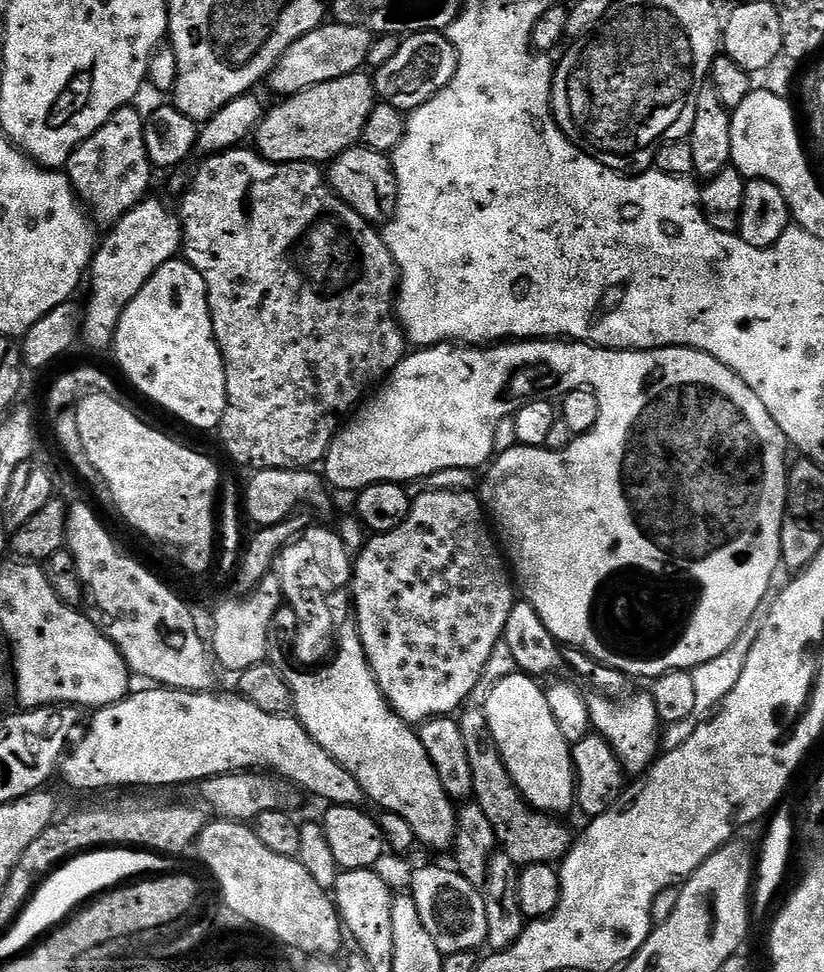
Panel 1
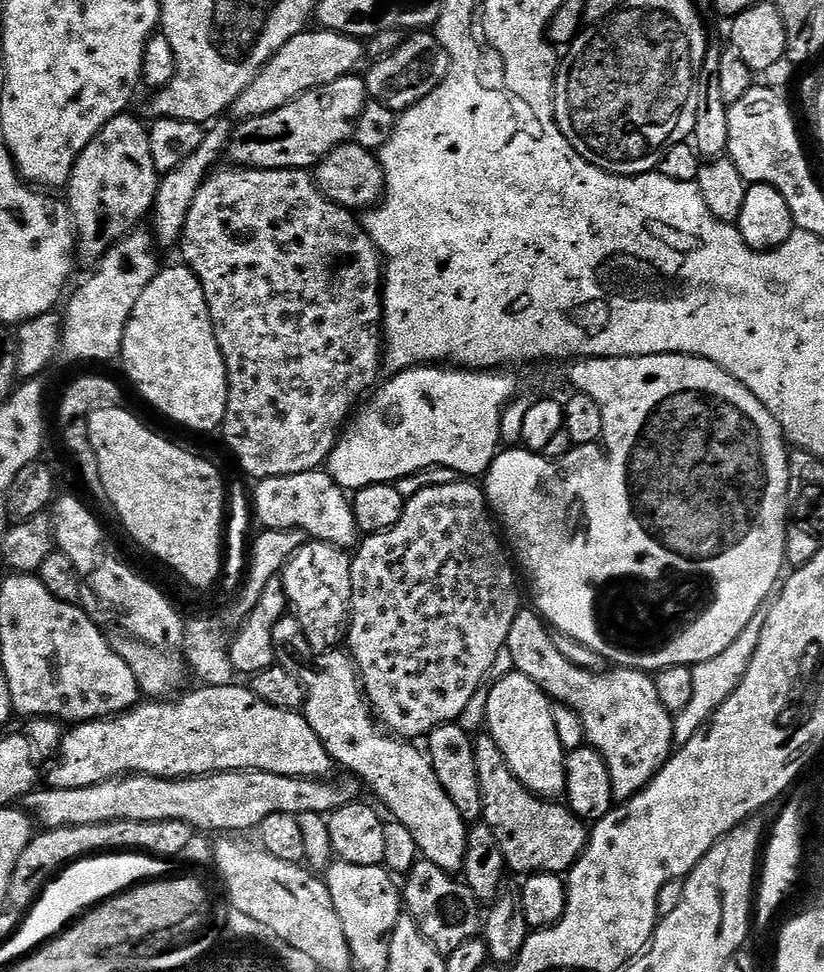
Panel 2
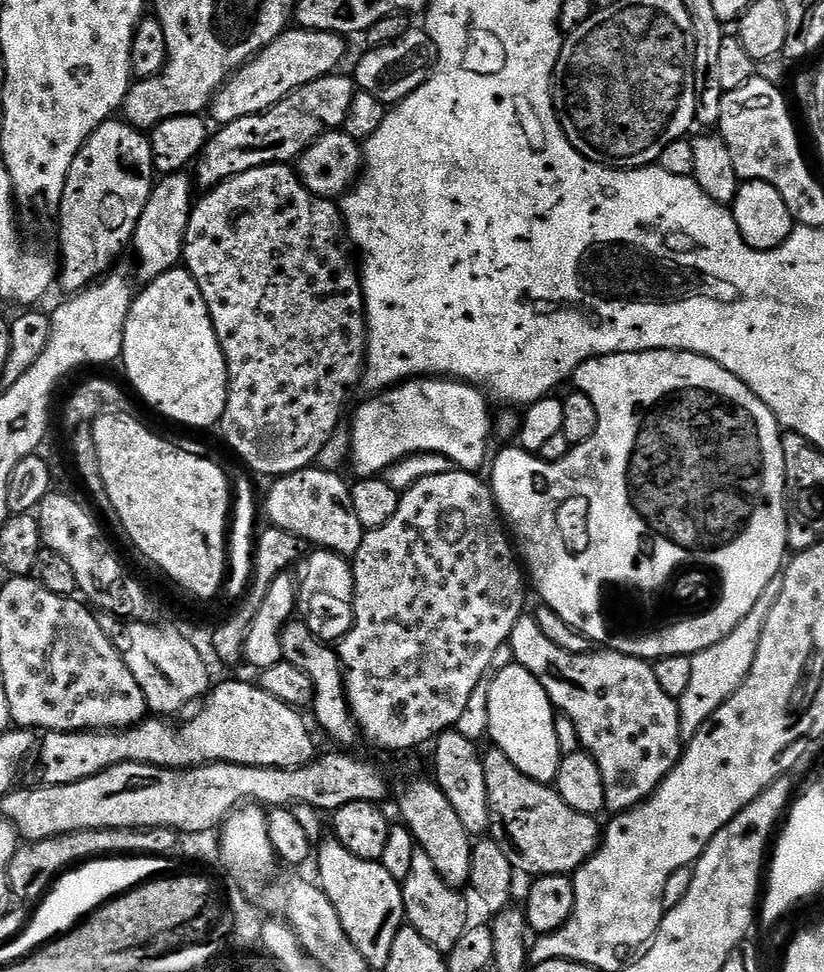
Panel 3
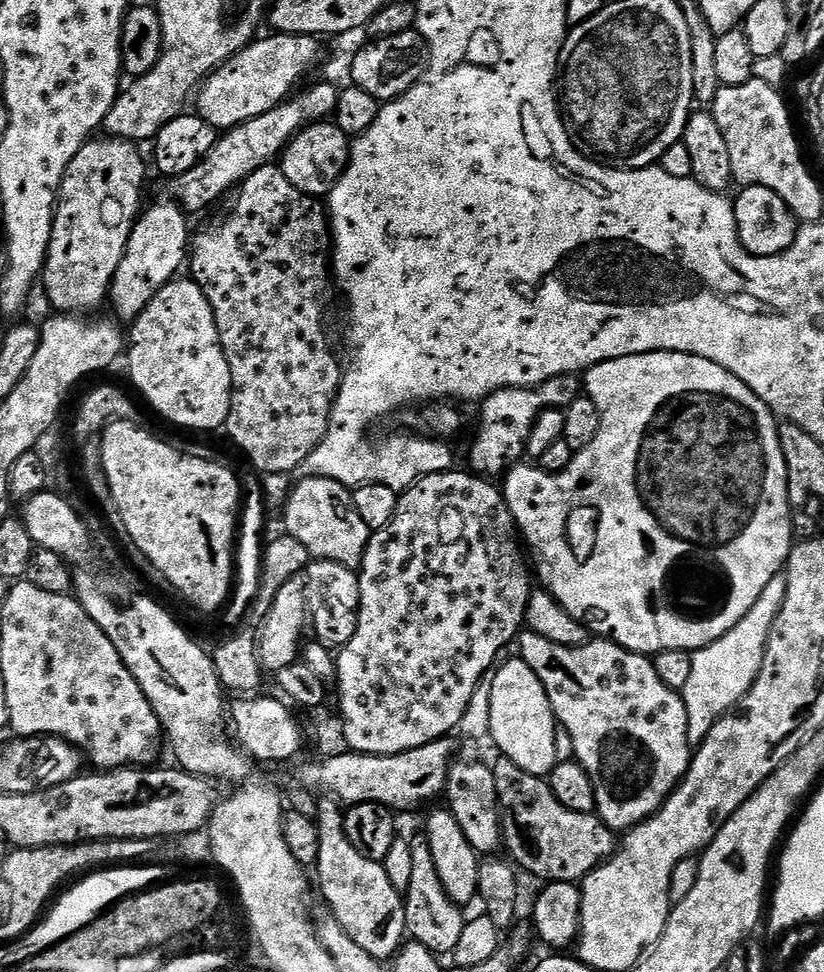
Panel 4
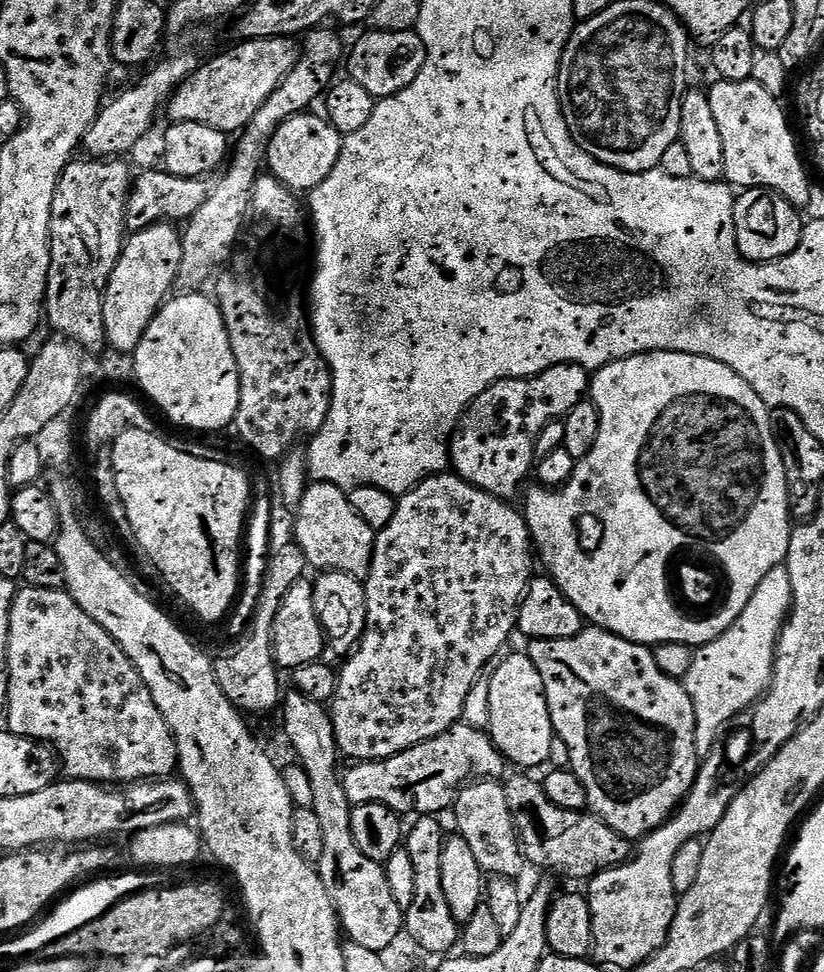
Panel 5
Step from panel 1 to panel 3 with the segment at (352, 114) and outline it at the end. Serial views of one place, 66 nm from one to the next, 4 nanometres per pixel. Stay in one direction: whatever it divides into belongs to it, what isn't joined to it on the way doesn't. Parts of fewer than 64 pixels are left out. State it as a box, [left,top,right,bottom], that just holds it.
[194,75,358,190]

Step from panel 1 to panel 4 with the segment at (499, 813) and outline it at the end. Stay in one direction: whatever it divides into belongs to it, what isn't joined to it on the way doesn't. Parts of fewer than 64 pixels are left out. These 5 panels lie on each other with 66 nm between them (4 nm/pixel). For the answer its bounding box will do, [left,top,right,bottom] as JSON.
[491,758,618,884]

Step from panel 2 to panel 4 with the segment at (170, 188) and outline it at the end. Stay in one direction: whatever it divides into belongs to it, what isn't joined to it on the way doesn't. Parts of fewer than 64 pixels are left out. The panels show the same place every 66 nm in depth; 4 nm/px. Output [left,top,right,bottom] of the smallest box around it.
[110,200,189,321]

